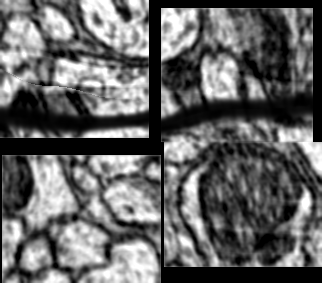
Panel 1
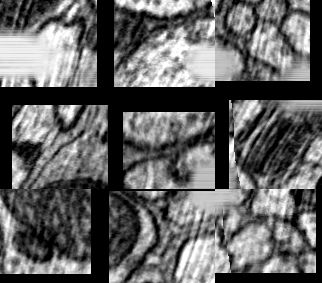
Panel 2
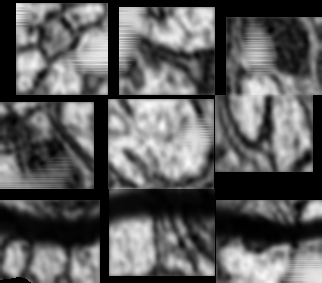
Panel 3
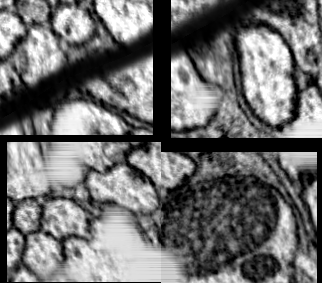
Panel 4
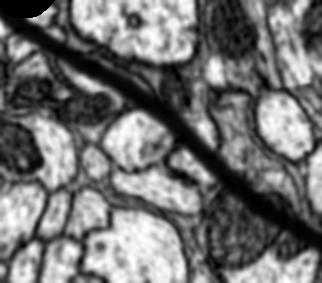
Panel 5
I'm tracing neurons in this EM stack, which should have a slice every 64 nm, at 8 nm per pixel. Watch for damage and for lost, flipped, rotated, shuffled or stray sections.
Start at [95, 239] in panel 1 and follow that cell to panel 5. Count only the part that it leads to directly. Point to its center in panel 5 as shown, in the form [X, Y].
[90, 210]

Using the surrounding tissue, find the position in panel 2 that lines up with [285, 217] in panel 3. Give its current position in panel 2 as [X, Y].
[30, 183]

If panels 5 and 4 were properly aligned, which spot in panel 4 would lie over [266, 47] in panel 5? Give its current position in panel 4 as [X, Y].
[306, 3]

